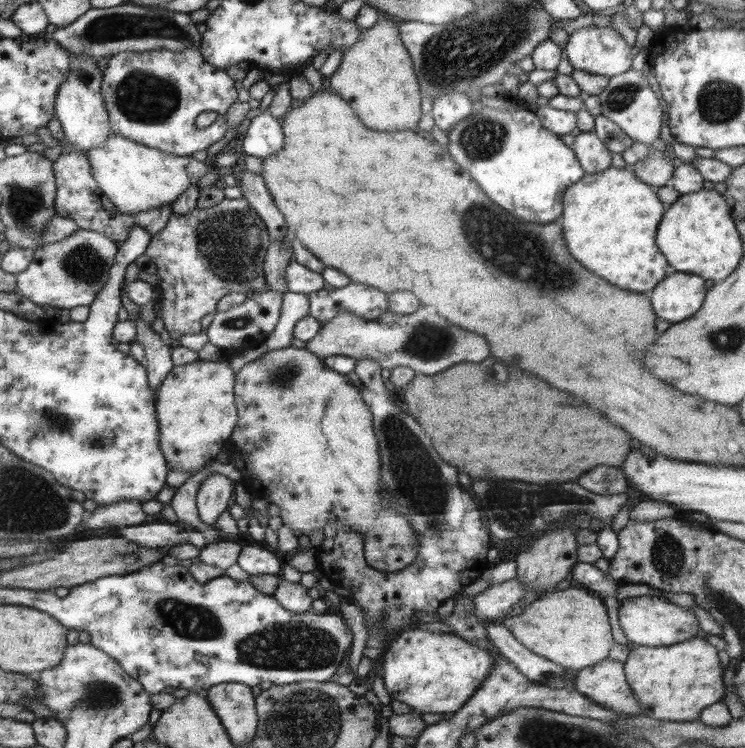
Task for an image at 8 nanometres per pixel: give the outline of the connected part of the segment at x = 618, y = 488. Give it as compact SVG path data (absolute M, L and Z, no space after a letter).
M600 466L588 472L588 476L582 476L578 484L589 492L603 496L627 494L632 491L624 471L612 466Z

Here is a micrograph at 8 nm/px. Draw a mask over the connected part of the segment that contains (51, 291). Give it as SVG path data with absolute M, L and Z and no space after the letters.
M78 229L72 236L55 243L44 243L34 251L34 261L26 270L18 273L16 292L41 307L58 308L88 307L95 302L104 283L108 282L108 271L116 258L116 241L92 229Z

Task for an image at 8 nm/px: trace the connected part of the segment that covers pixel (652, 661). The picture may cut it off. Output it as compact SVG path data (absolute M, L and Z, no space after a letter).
M702 638L656 648L631 645L624 666L627 682L640 702L640 715L670 722L694 722L704 708L722 701L724 680L718 650Z

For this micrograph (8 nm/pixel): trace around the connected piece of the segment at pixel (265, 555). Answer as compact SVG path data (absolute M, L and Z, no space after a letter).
M248 544L242 547L236 564L248 575L278 575L280 573L280 562L276 551L266 545Z

